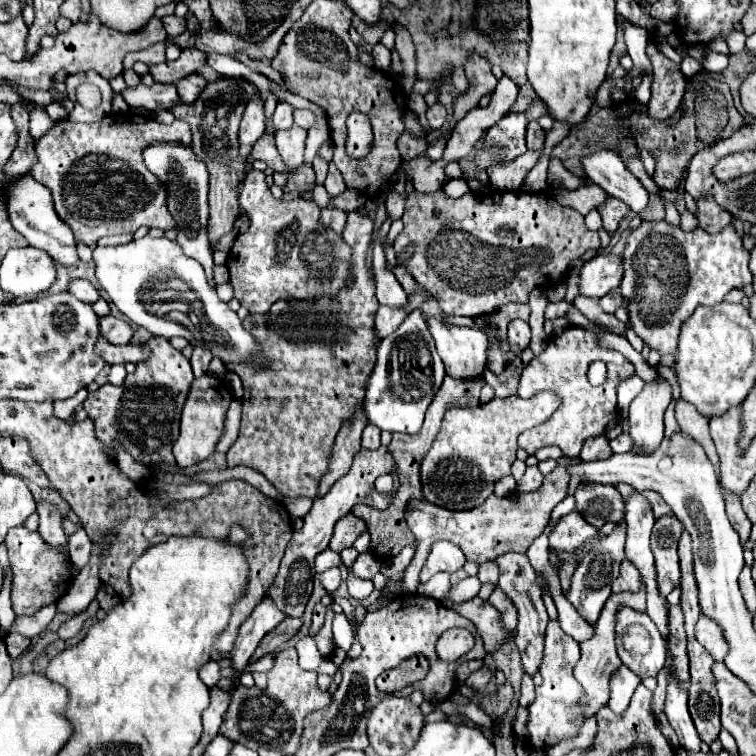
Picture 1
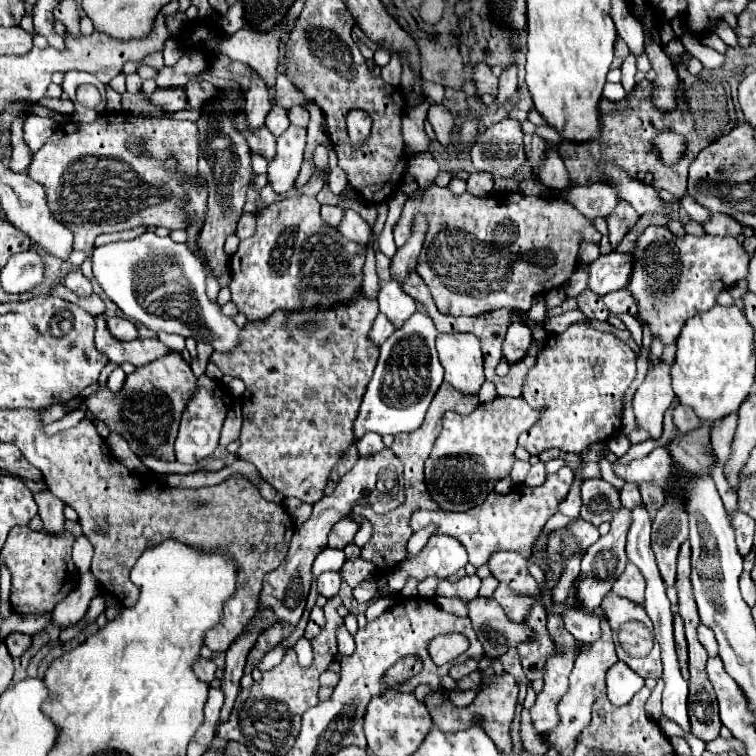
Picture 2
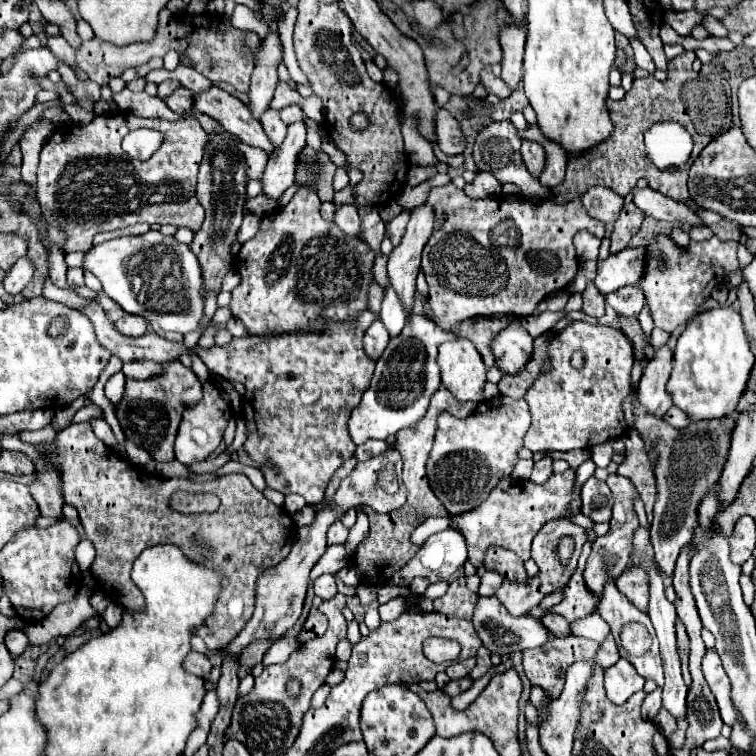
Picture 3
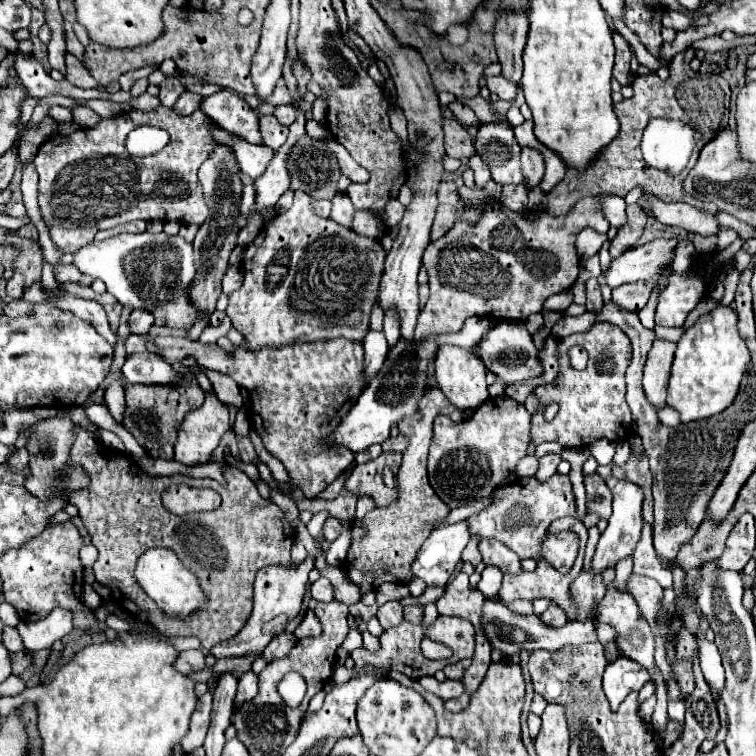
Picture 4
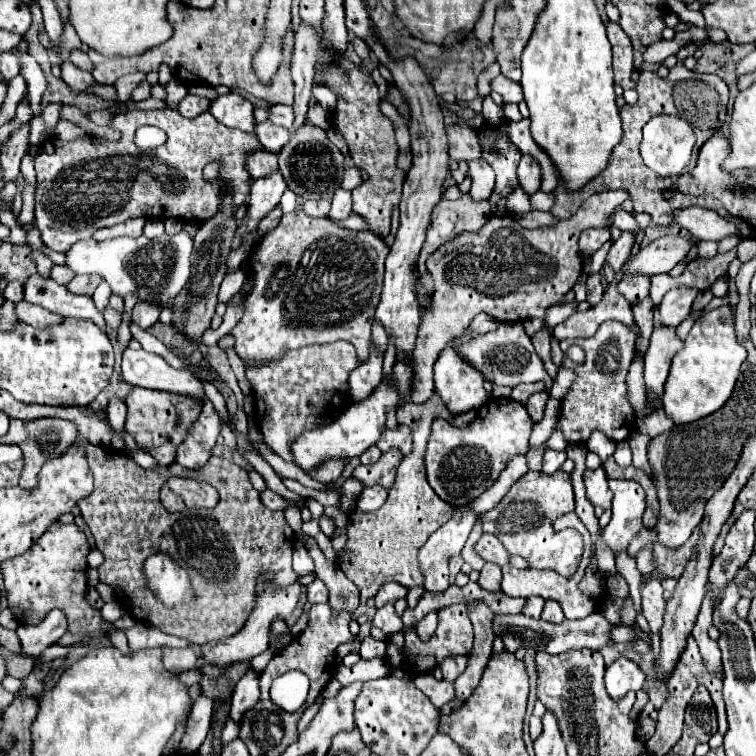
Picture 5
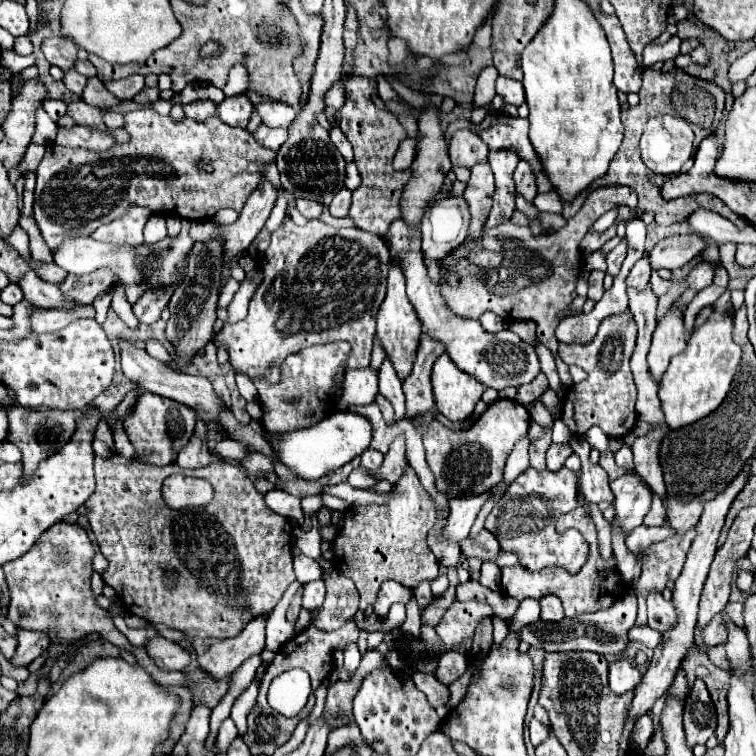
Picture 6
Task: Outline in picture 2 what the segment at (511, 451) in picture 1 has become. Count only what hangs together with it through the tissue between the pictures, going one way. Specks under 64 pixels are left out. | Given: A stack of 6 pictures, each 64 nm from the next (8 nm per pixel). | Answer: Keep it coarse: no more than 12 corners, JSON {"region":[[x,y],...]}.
{"region":[[524,398],[446,412],[426,460],[448,512],[486,500],[536,422]]}

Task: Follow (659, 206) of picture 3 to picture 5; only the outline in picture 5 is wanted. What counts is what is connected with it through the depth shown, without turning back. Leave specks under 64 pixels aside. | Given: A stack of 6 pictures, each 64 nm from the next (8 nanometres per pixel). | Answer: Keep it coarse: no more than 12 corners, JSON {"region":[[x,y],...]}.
{"region":[[682,208],[676,224],[696,240],[720,242],[740,230],[714,210]]}

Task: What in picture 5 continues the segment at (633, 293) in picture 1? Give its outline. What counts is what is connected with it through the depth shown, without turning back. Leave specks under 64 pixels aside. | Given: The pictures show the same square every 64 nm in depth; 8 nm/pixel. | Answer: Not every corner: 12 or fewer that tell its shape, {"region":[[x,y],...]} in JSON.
{"region":[[670,290],[660,304],[662,324],[678,326],[698,290]]}

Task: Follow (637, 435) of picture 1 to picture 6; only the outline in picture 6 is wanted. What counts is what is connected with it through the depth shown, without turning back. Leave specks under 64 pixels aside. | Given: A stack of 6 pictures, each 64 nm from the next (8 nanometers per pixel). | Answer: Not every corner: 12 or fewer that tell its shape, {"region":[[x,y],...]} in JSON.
{"region":[[680,306],[658,322],[648,366],[656,380],[670,358],[684,352],[686,330]]}

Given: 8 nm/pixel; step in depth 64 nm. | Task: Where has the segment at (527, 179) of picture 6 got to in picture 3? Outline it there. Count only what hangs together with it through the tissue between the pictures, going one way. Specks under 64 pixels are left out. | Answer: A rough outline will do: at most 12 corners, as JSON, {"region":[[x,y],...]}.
{"region":[[522,142],[522,160],[538,178],[544,170],[544,150]]}

